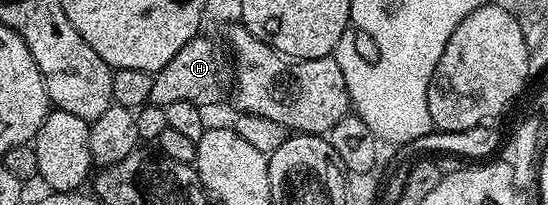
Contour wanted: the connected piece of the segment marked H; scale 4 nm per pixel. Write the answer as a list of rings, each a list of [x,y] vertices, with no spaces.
[[[200,35],[185,43],[185,47],[181,47],[181,51],[177,51],[177,55],[173,55],[173,59],[169,59],[169,63],[154,74],[150,104],[165,107],[169,103],[188,101],[200,107],[215,105],[226,89],[228,92],[232,77],[226,54],[223,55],[206,35]]]

